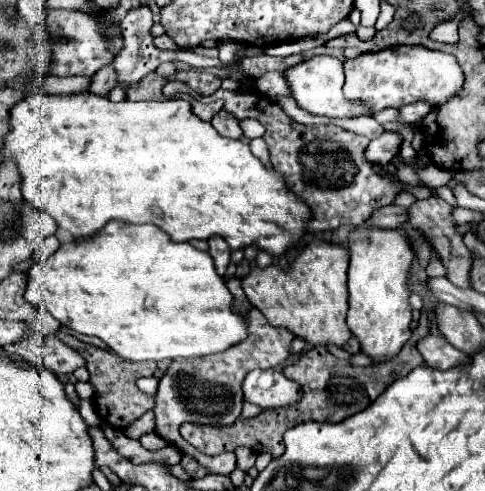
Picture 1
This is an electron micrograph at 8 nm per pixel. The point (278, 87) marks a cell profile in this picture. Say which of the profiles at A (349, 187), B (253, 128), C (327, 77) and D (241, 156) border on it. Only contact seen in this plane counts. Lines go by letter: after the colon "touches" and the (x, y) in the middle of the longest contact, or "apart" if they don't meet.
A: touches (263, 94)
B: apart
C: touches (287, 82)
D: apart

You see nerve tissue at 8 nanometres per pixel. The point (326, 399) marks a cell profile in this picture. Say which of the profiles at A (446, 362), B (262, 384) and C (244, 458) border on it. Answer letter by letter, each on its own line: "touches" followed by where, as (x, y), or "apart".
A: touches (419, 351)
B: touches (293, 403)
C: touches (246, 447)

